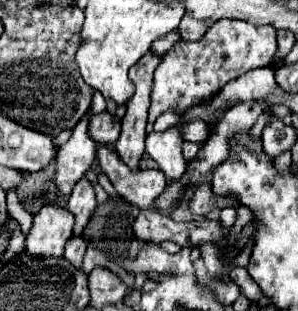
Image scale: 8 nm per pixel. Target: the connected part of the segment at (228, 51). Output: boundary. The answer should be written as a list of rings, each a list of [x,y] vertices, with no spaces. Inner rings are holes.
[[[217,21],[211,27],[211,33],[203,37],[203,41],[175,43],[161,57],[161,63],[155,69],[147,122],[151,123],[167,109],[185,113],[203,97],[215,95],[229,79],[237,79],[243,73],[257,67],[267,67],[275,51],[277,51],[275,29],[267,25],[249,25],[247,21]]]

